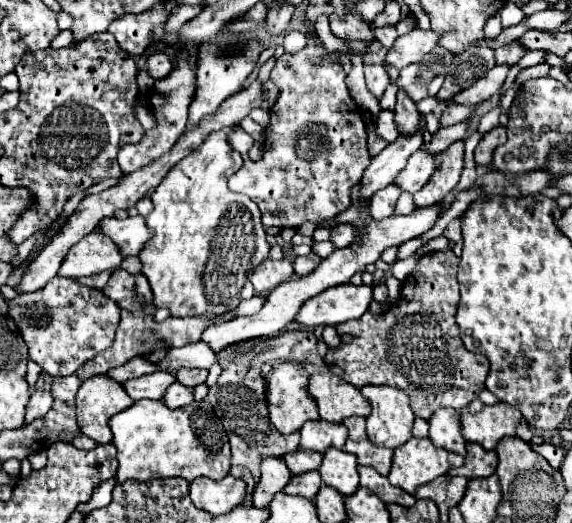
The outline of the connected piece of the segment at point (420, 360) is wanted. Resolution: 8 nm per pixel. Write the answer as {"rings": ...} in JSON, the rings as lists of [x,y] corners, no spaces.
{"rings":[[[446,248],[436,256],[424,256],[416,266],[416,270],[412,272],[412,276],[404,280],[396,310],[386,310],[380,316],[372,316],[370,312],[366,312],[362,318],[354,322],[342,322],[342,326],[336,326],[338,334],[346,332],[354,340],[352,344],[340,344],[340,348],[328,350],[326,354],[328,370],[342,376],[356,388],[362,388],[366,384],[388,384],[400,388],[402,392],[408,394],[414,414],[424,420],[428,420],[442,406],[452,406],[460,410],[468,406],[474,398],[478,398],[478,394],[486,388],[484,382],[490,370],[490,362],[480,354],[468,352],[464,348],[464,342],[460,340],[460,330],[456,324],[456,310],[460,302],[456,280],[458,262],[460,260],[454,256],[452,248]]]}

